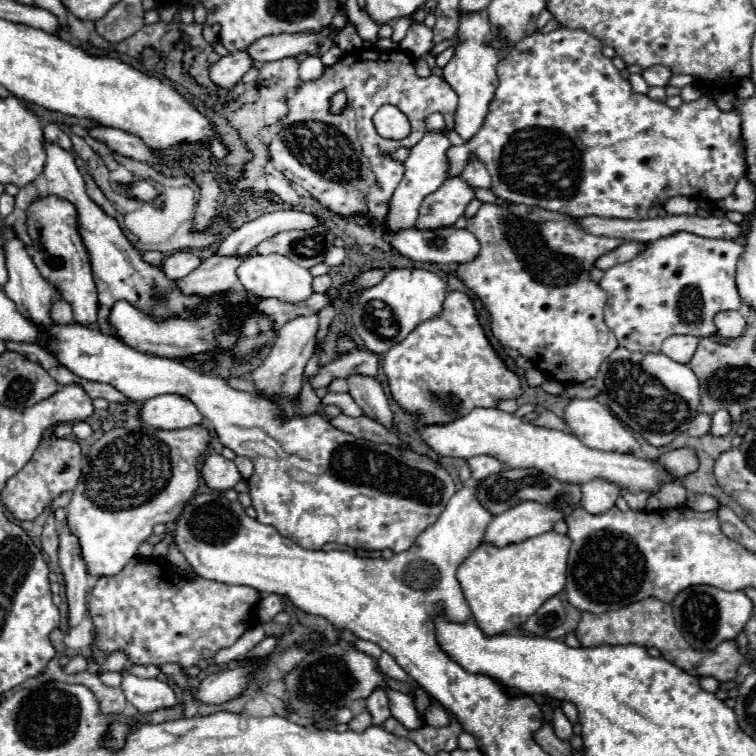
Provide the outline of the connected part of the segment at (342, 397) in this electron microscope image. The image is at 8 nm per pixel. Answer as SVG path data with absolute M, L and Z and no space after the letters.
M328 394L322 398L322 404L328 406L328 404L336 404L340 406L340 410L348 416L362 416L364 412L360 410L360 406L356 406L356 402L352 402L352 396L350 394Z

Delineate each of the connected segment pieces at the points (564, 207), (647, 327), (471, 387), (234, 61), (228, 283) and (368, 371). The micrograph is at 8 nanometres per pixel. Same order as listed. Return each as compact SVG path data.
M558 28L554 32L534 32L528 38L520 40L520 46L516 50L510 50L504 60L498 64L498 88L494 92L494 98L490 102L490 110L486 116L486 126L478 130L478 134L462 144L462 146L452 146L448 150L448 158L452 158L452 174L462 174L464 168L464 158L468 158L468 150L480 158L490 176L492 176L492 192L496 198L506 200L506 202L524 202L526 206L544 206L548 210L556 210L560 214L570 214L576 218L584 216L602 216L602 218L648 218L648 210L654 202L666 202L672 196L688 196L694 200L720 200L726 198L728 194L734 192L736 182L744 176L746 170L746 154L740 144L740 118L736 118L736 112L722 112L718 106L702 96L700 100L694 102L684 102L680 108L668 108L664 102L650 100L644 94L634 94L630 90L628 80L614 68L612 60L608 60L602 54L602 42L586 34L584 30L568 30L568 28Z
M672 234L672 238L650 242L644 254L638 254L632 262L612 266L600 280L600 286L608 294L608 304L604 308L606 326L614 332L622 348L634 352L660 352L662 340L672 334L692 334L696 338L716 334L714 316L722 310L738 310L742 304L734 282L736 260L742 252L744 246L740 240L714 240L696 234Z
M448 292L448 294L446 294L446 300L444 300L444 304L442 304L442 312L440 312L438 316L434 316L434 318L418 324L402 342L398 342L396 346L392 346L392 348L384 354L382 368L384 368L386 376L388 376L390 390L392 390L392 398L394 398L408 414L412 414L412 410L420 410L420 414L424 414L424 422L452 422L452 418L462 418L464 414L468 414L468 410L474 410L476 406L480 406L480 408L492 408L492 406L496 406L496 402L498 402L500 398L516 398L516 396L520 396L520 392L522 392L522 388L520 388L520 378L518 378L514 372L510 372L510 370L504 366L504 362L496 356L496 352L494 352L494 348L490 346L484 330L480 328L480 322L478 322L474 304L472 304L470 296L464 294L464 292Z
M232 52L228 56L222 56L216 64L210 66L210 78L214 84L228 88L228 86L236 86L242 76L252 68L254 60L250 58L248 52Z
M210 256L202 260L202 264L192 270L188 276L176 280L176 288L184 296L212 296L238 286L236 266L240 266L244 258L220 258Z
M354 350L350 354L342 354L340 358L320 366L318 374L310 378L312 388L326 388L334 378L350 378L356 374L376 376L378 358L368 350Z

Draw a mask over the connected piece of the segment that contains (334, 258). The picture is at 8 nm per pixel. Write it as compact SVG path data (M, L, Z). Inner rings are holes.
M332 246L332 250L328 250L328 254L326 254L324 264L326 264L326 266L330 266L330 268L340 266L340 264L344 262L344 256L346 256L344 248L336 248L336 246Z

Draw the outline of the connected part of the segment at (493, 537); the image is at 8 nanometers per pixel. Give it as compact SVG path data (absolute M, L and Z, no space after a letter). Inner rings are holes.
M570 486L568 498L572 498L572 506L568 506L564 514L560 514L560 510L548 510L548 506L540 506L538 502L520 502L520 506L494 516L486 528L484 542L502 548L550 532L554 522L564 520L576 506L580 506L580 486Z

